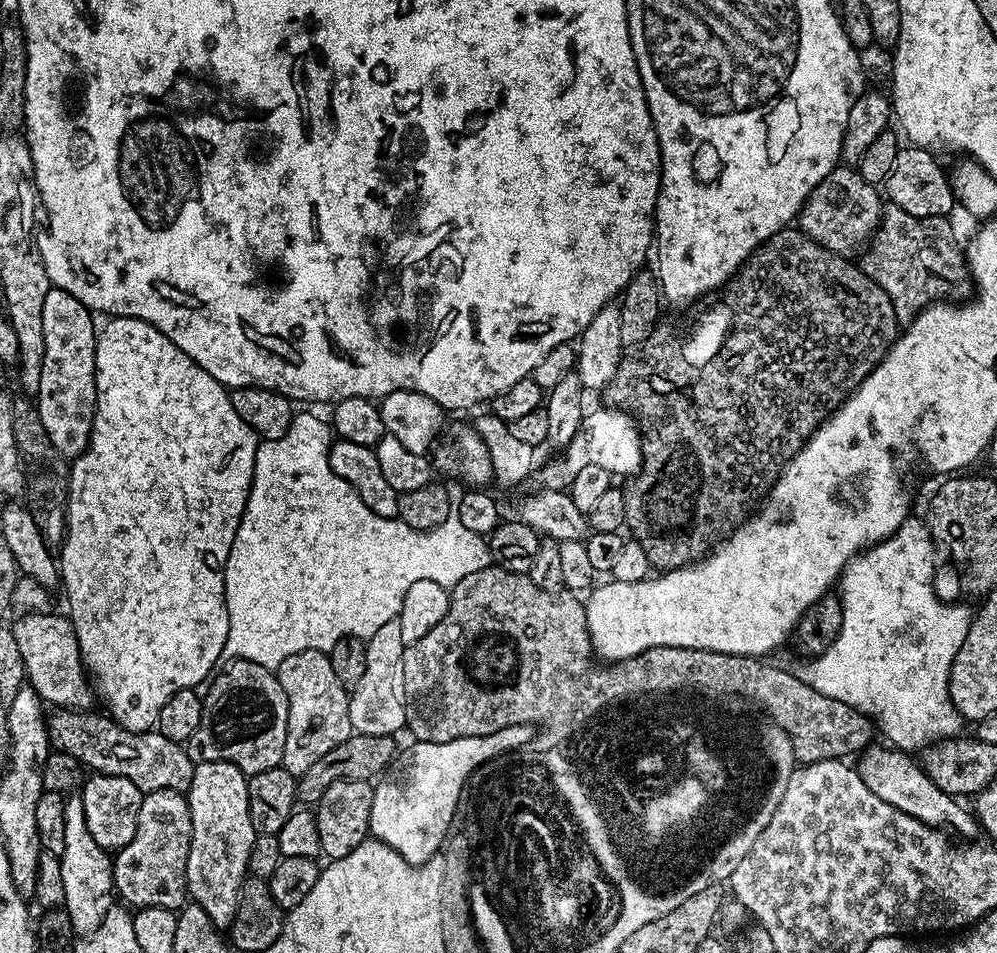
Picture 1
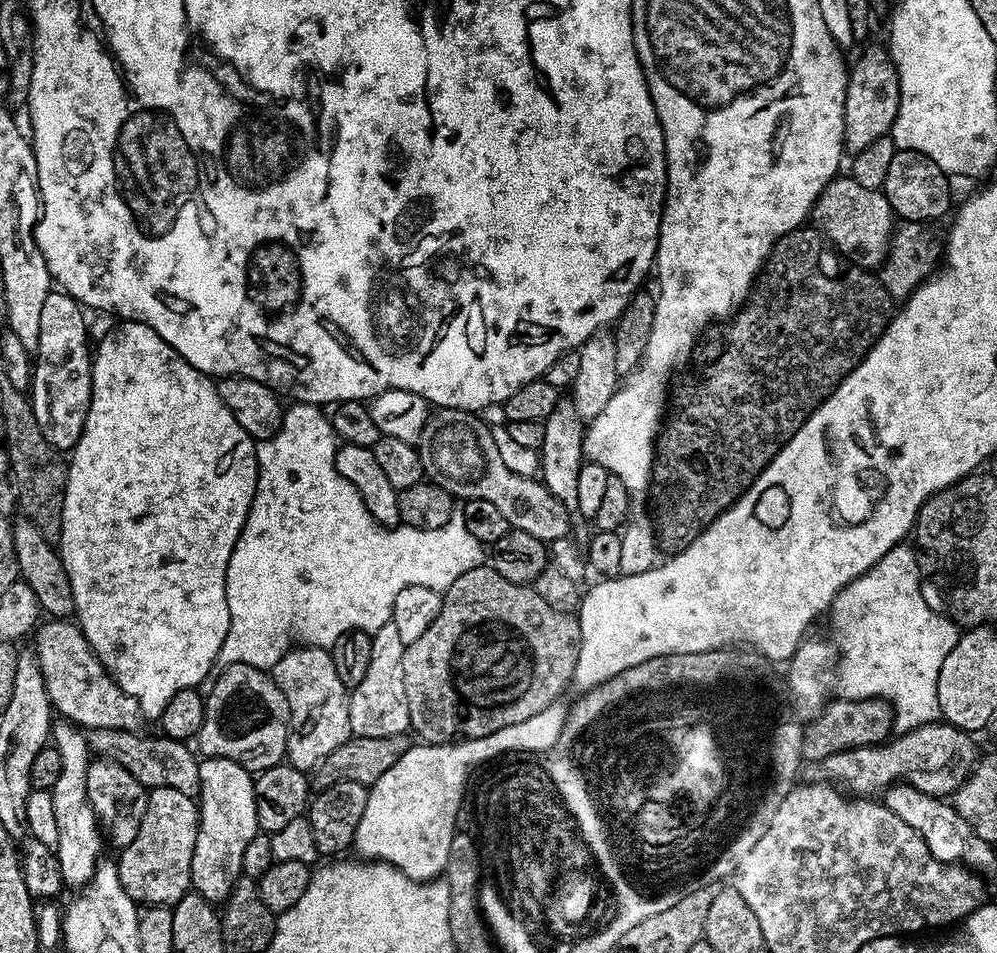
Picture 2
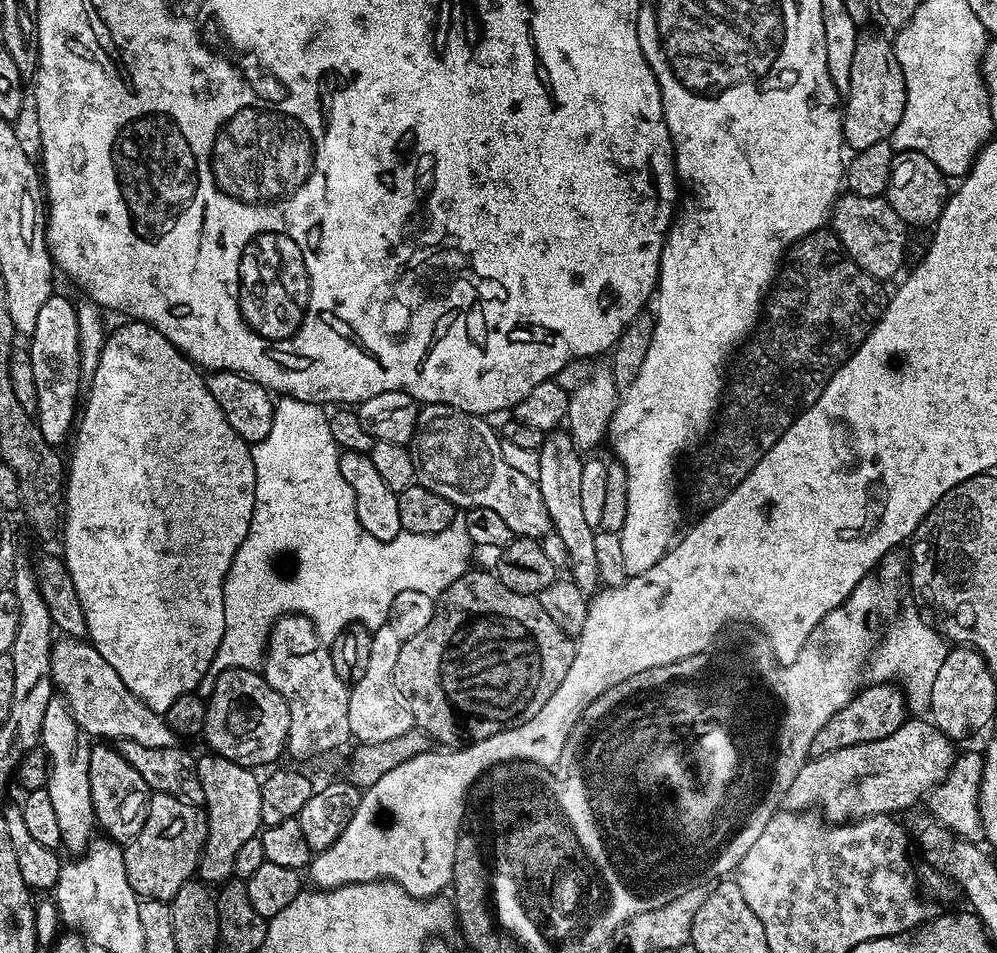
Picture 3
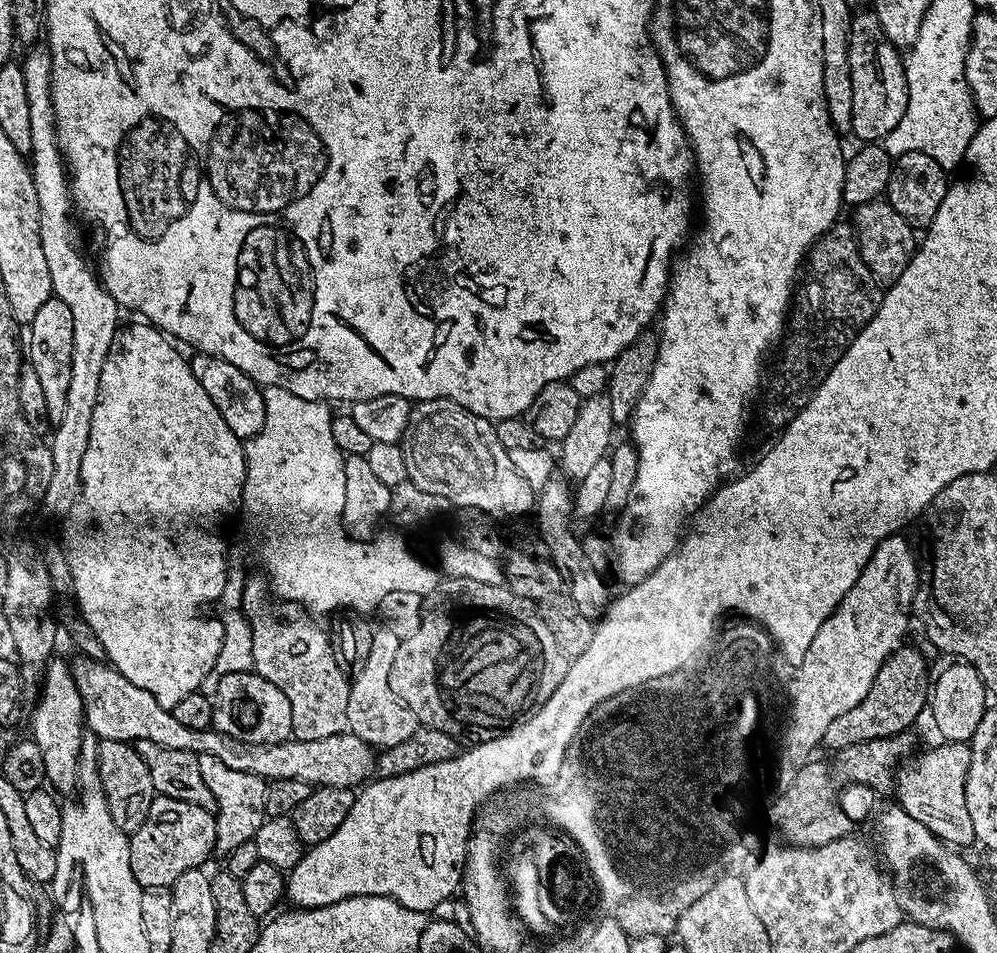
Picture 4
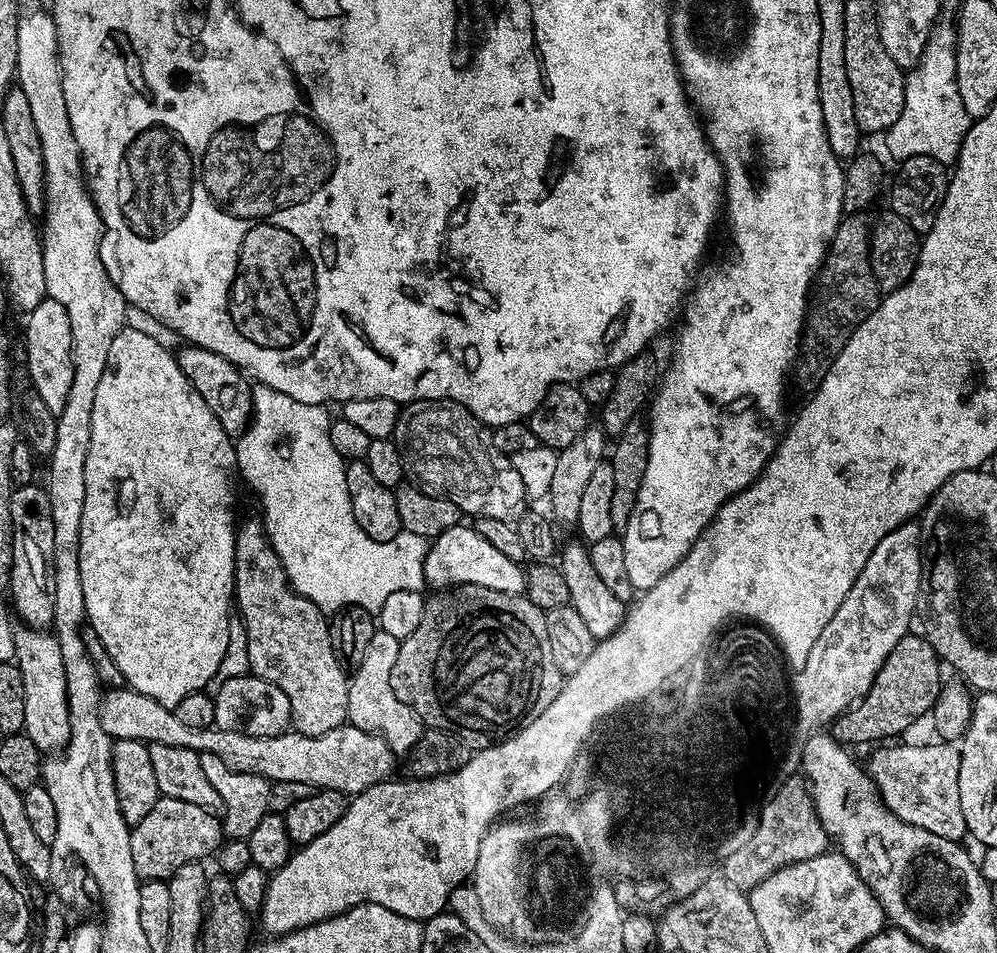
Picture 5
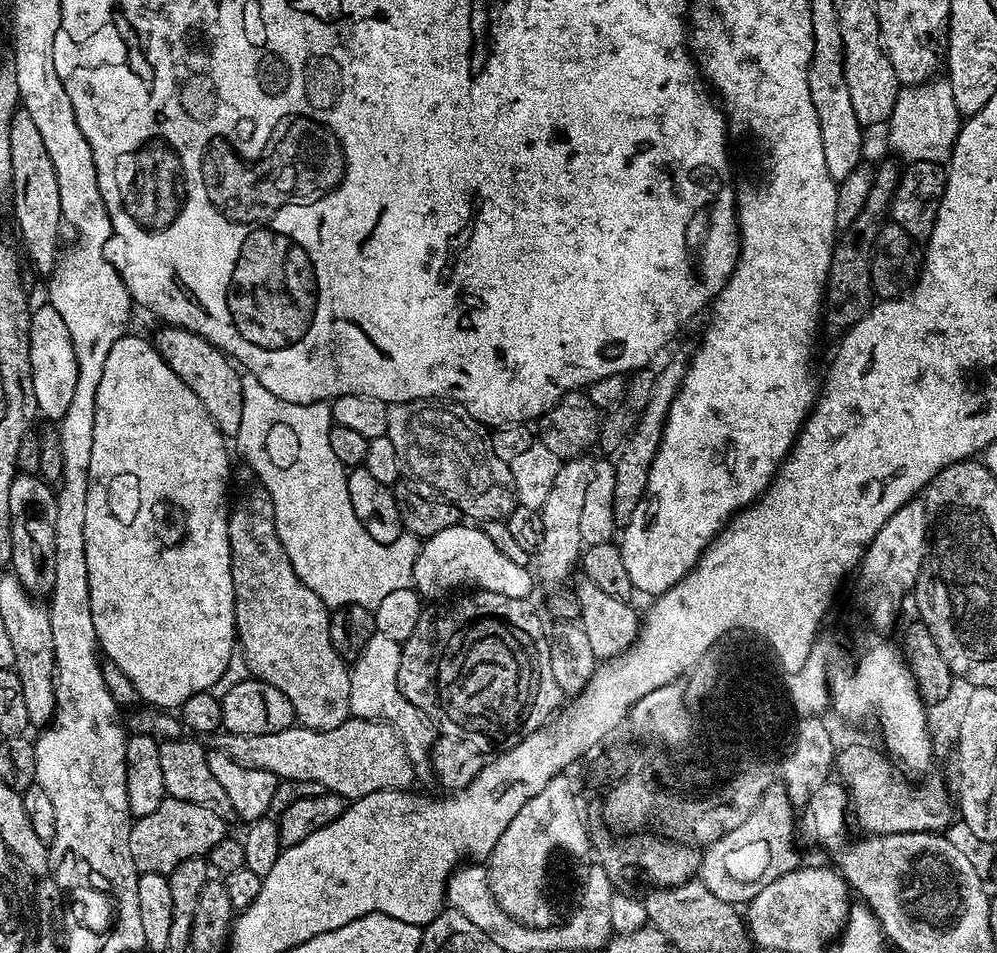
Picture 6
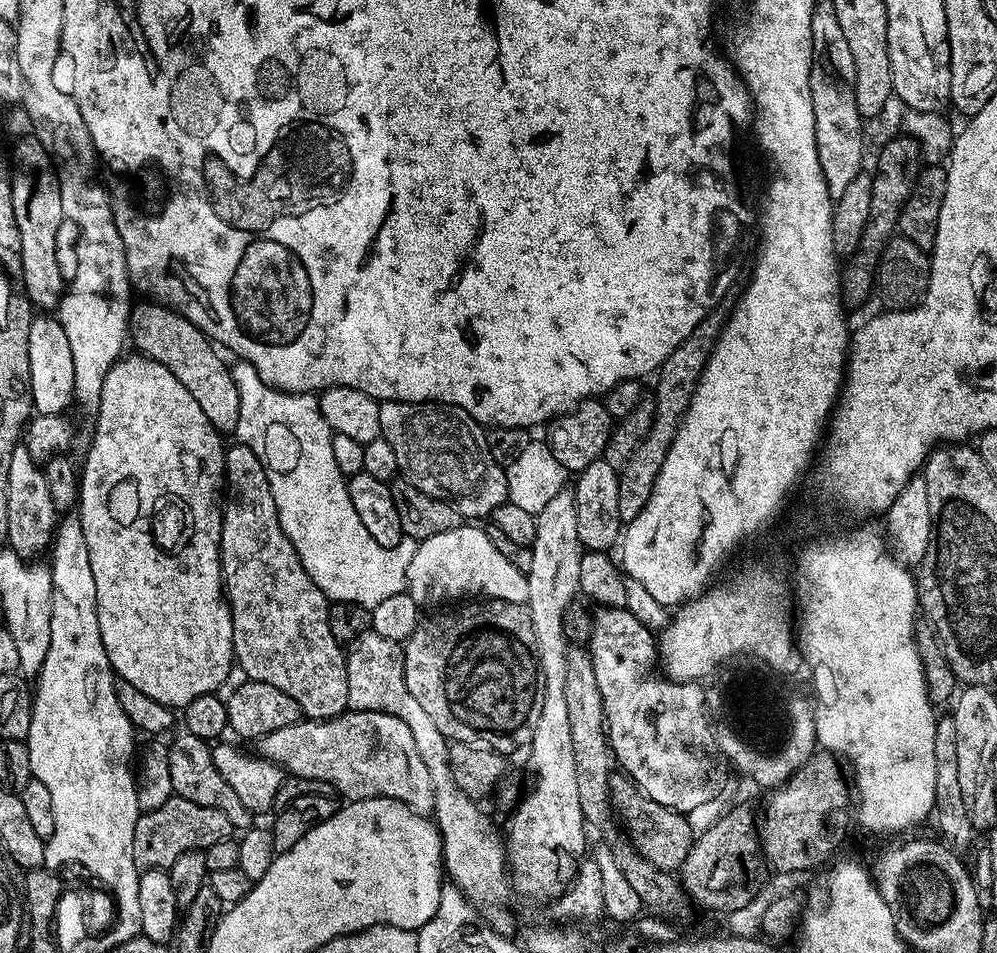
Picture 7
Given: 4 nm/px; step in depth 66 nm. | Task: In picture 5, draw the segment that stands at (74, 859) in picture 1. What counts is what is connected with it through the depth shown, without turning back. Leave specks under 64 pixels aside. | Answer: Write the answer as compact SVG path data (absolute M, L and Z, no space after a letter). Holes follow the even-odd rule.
M17 627L14 631L16 665L22 670L22 683L26 689L26 722L23 735L29 736L41 754L56 754L65 748L70 738L70 710L68 709L68 683L62 646L48 630Z

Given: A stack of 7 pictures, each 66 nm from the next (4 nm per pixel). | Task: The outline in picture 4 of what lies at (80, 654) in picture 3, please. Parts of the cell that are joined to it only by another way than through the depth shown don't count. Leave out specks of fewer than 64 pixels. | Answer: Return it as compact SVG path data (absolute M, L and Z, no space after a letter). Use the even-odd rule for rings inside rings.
M87 658L77 661L77 664L71 665L71 669L80 697L84 699L84 722L87 731L100 740L145 740L158 742L158 746L170 746L170 750L214 754L214 758L222 758L230 770L262 776L268 782L301 780L322 788L355 789L373 775L377 753L371 744L353 732L345 730L330 738L317 740L289 738L280 744L247 744L212 728L189 730L178 722L178 718L174 718L170 708L158 706L158 698L154 698L154 694L142 690L142 686L134 686L134 682L130 682L111 664Z

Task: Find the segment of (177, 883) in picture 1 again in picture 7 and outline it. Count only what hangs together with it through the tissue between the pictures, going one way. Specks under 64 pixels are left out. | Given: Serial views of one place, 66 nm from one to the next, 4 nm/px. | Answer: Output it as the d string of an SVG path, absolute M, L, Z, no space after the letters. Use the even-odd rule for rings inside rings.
M173 794L158 810L140 815L134 826L134 862L137 868L169 869L182 854L199 852L214 846L214 842L222 842L233 835L234 829L230 818L222 814L222 810L210 806L198 806L198 802L190 802L186 798Z

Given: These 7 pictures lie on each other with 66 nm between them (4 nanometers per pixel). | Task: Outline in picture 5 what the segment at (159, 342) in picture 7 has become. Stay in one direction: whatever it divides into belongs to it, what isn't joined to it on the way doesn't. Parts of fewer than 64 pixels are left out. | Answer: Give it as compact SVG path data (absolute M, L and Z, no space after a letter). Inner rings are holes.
M188 344L184 346L181 352L175 353L178 366L182 374L190 382L193 392L202 396L206 406L214 410L214 418L222 422L222 430L233 438L238 438L248 429L249 422L252 421L252 389L249 377L245 376L239 368L236 368L222 354L214 354L214 350L206 350L198 347L197 344Z

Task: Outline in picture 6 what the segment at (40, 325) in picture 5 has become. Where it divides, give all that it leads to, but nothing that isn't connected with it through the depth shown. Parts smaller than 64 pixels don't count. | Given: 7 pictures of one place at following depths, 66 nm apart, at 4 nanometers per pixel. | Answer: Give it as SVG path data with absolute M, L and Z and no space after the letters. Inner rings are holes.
M46 298L40 302L28 314L28 345L30 366L34 366L34 394L38 397L40 416L48 422L59 422L74 398L74 385L78 382L78 358L74 358L74 338L64 315Z

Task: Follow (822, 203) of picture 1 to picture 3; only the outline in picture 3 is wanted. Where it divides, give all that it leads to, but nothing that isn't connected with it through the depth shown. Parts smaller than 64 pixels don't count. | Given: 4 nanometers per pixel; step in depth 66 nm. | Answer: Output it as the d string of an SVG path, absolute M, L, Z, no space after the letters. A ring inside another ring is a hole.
M849 191L837 196L830 213L830 231L840 239L848 259L866 275L878 282L901 275L900 267L908 252L910 228L902 218L898 218L898 214L894 214L894 206L890 206L884 196L859 196Z

